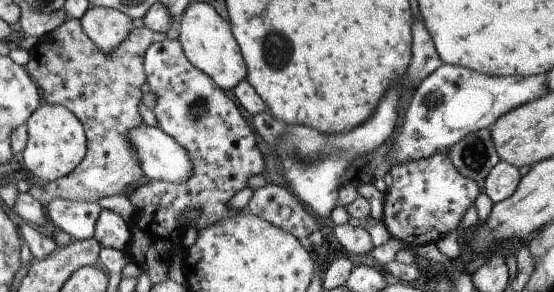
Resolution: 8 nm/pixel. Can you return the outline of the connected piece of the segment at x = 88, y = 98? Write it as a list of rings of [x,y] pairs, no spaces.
[[[66,18],[43,38],[32,41],[32,47],[28,51],[29,59],[24,69],[39,89],[42,102],[50,105],[62,105],[76,116],[76,119],[82,124],[87,147],[84,157],[73,170],[70,170],[70,173],[44,182],[42,187],[34,184],[30,186],[27,193],[33,198],[36,197],[43,207],[54,198],[62,198],[71,202],[95,202],[102,197],[121,194],[128,185],[136,185],[136,183],[141,185],[140,179],[142,179],[143,171],[140,169],[134,150],[125,138],[125,133],[129,129],[144,124],[137,112],[137,105],[142,95],[140,87],[146,81],[146,74],[143,70],[145,49],[170,35],[153,32],[144,26],[132,27],[127,36],[118,42],[118,45],[103,54],[82,31],[79,20]]]

